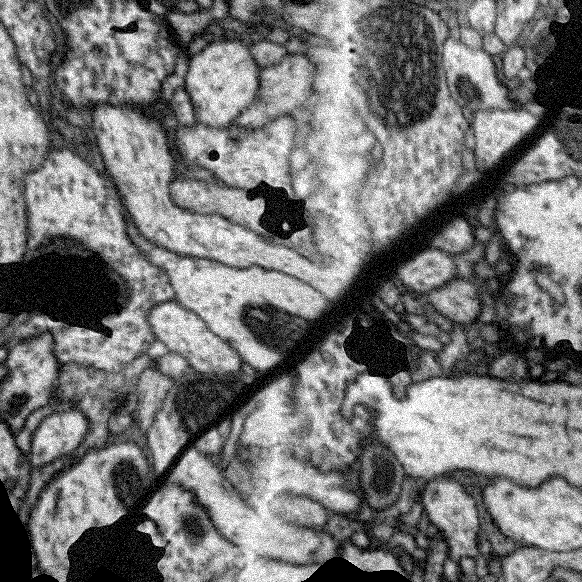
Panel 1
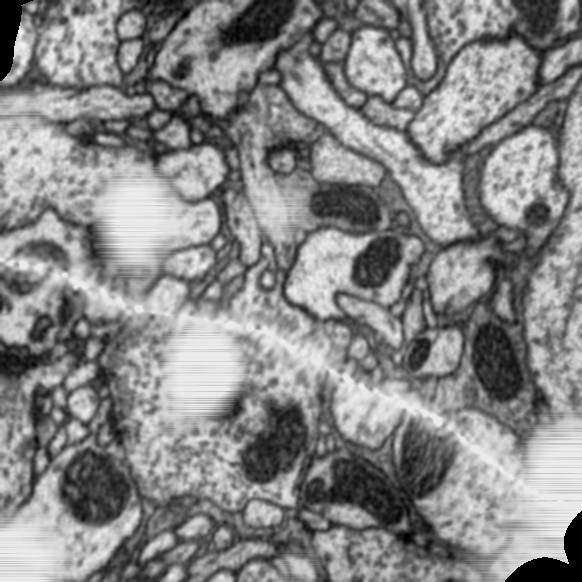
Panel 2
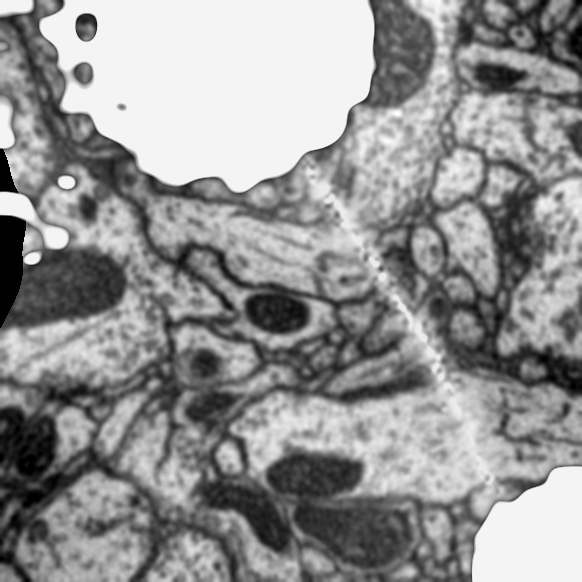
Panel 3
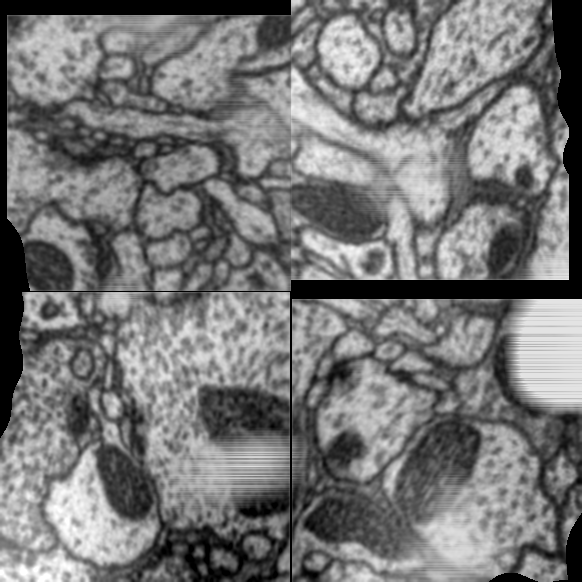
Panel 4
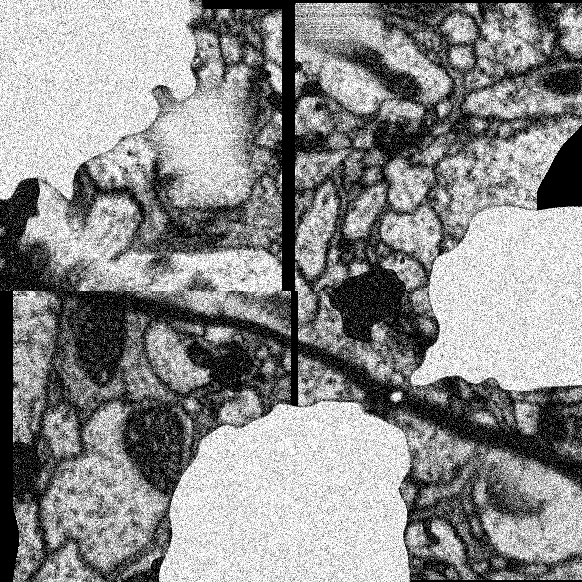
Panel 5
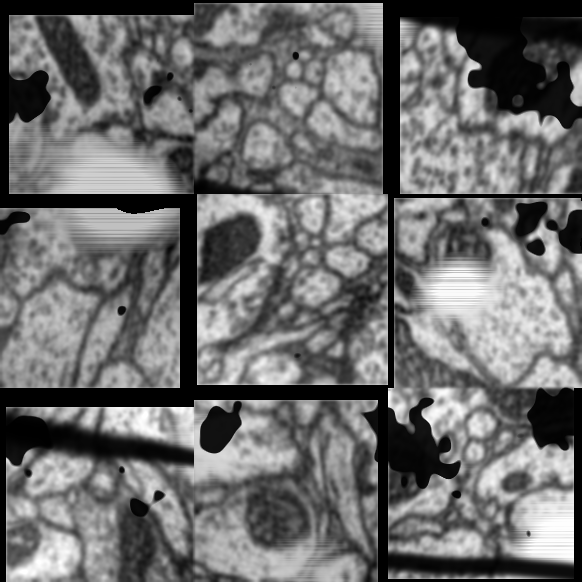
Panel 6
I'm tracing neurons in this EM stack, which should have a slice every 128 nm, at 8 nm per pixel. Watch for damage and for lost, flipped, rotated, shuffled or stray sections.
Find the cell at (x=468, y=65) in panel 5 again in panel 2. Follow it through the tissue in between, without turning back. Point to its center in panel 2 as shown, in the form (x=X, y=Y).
(x=127, y=54)

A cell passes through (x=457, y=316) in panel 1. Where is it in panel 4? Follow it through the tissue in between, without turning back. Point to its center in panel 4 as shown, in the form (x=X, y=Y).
(x=114, y=305)

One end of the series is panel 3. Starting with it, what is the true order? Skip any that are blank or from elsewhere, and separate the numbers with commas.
3, 1, 6, 5, 2, 4

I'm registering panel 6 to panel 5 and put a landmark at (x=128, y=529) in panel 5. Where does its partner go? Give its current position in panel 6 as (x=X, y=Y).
(x=489, y=342)

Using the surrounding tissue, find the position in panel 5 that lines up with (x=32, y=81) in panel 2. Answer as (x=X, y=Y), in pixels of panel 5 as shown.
(x=559, y=82)

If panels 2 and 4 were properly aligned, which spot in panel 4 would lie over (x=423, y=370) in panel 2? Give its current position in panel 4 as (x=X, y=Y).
(x=430, y=376)

